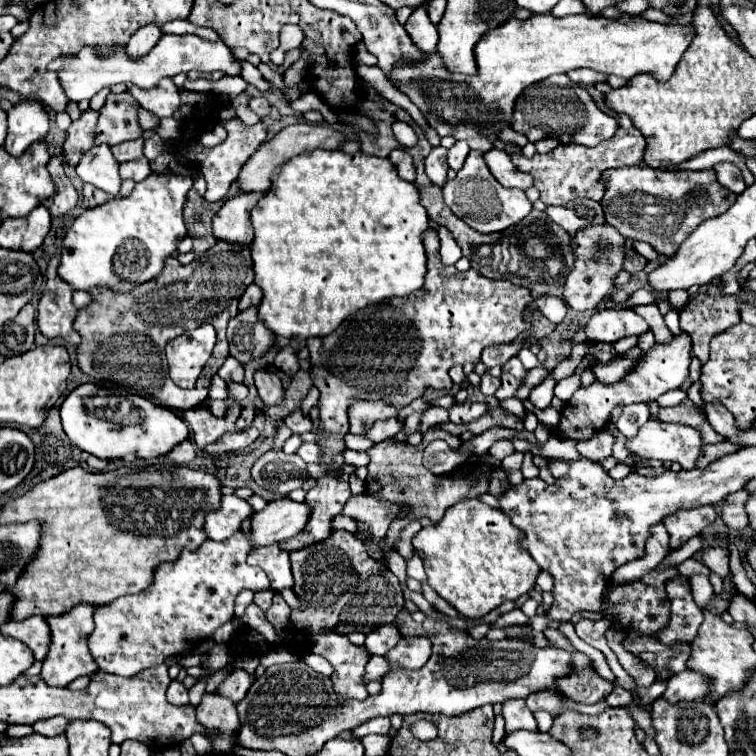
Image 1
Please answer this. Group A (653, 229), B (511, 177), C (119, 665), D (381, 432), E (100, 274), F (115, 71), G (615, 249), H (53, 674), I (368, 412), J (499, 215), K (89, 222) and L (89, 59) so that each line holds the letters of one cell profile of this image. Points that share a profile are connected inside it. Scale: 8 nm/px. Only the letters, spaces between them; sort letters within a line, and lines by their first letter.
A
B
C
D
E K
F L
G
H
I
J

